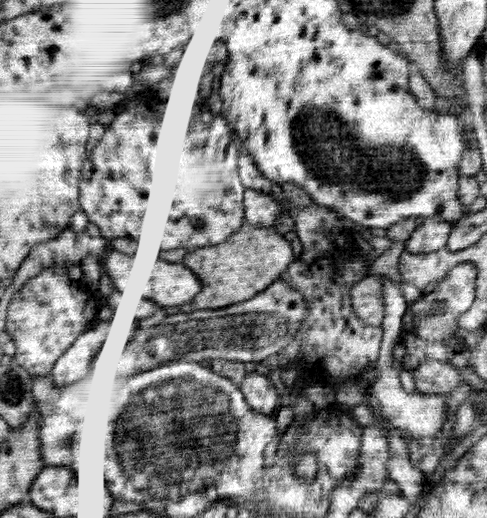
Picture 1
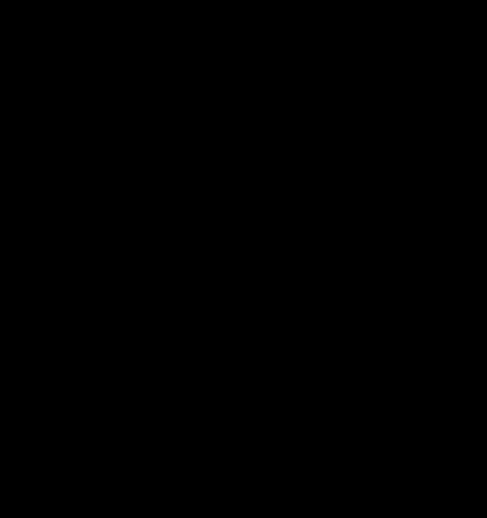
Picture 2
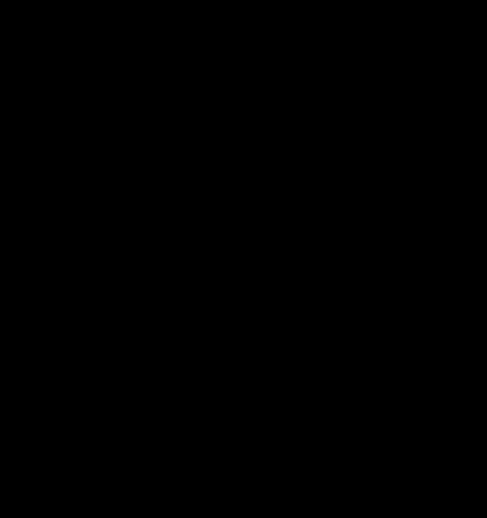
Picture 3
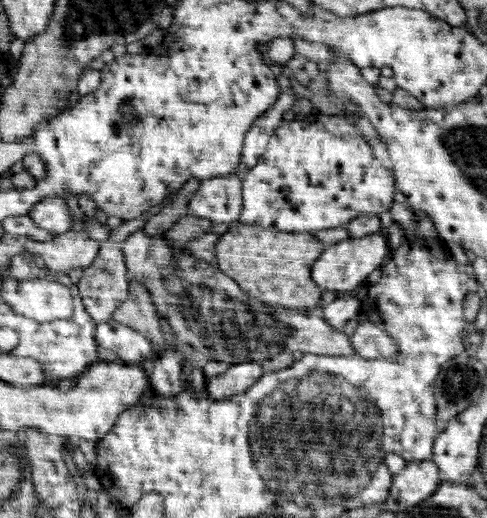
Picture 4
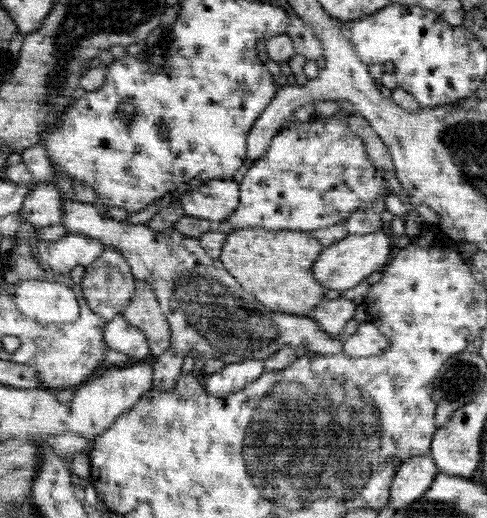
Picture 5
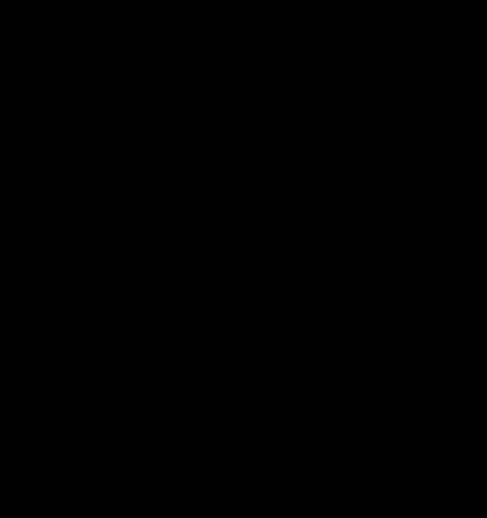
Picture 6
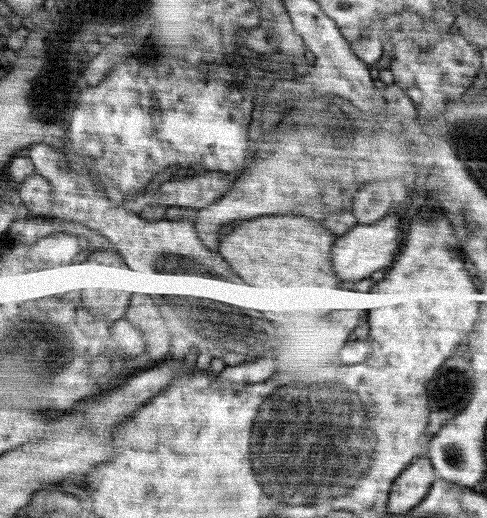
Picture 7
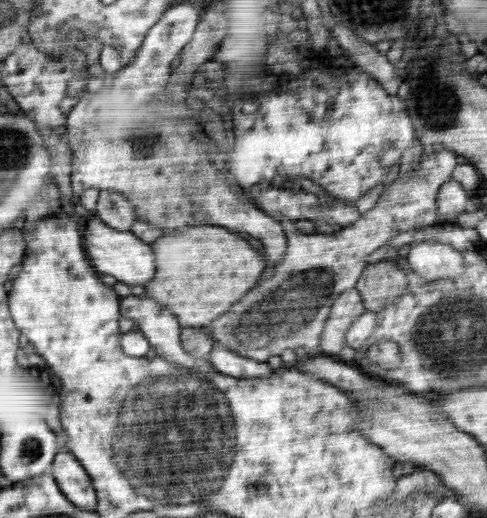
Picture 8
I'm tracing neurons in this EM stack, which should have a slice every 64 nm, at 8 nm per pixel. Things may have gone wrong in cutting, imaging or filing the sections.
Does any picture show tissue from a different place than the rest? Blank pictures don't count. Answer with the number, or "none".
none

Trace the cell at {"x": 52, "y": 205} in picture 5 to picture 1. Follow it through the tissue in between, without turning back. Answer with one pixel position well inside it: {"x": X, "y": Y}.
{"x": 430, "y": 236}

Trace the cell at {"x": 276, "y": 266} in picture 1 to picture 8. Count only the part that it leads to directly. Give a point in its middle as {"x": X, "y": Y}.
{"x": 193, "y": 280}

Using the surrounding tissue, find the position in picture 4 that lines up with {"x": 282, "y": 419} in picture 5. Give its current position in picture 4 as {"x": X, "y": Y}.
{"x": 283, "y": 414}

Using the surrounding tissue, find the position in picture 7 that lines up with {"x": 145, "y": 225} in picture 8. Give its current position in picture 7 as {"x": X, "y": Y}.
{"x": 343, "y": 216}

